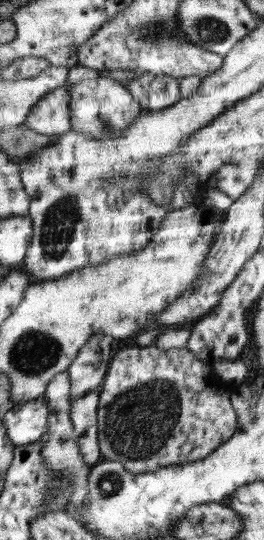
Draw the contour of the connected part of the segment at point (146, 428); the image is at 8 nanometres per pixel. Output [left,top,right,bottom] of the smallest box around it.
[98,344,238,474]

